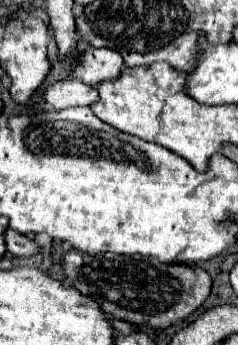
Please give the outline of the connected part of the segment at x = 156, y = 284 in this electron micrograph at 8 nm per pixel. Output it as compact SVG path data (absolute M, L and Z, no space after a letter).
M71 249L63 255L61 267L65 281L73 283L79 293L95 299L101 311L129 323L161 329L191 315L211 291L211 277L203 269L199 273L195 267L181 263L167 265L153 257L131 257L117 253L91 255Z

